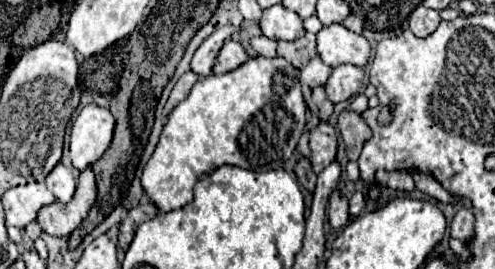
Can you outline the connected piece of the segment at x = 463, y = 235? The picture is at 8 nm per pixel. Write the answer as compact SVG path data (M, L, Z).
M459 209L449 225L449 233L453 239L467 241L473 235L473 225L475 225L475 215L469 209Z

